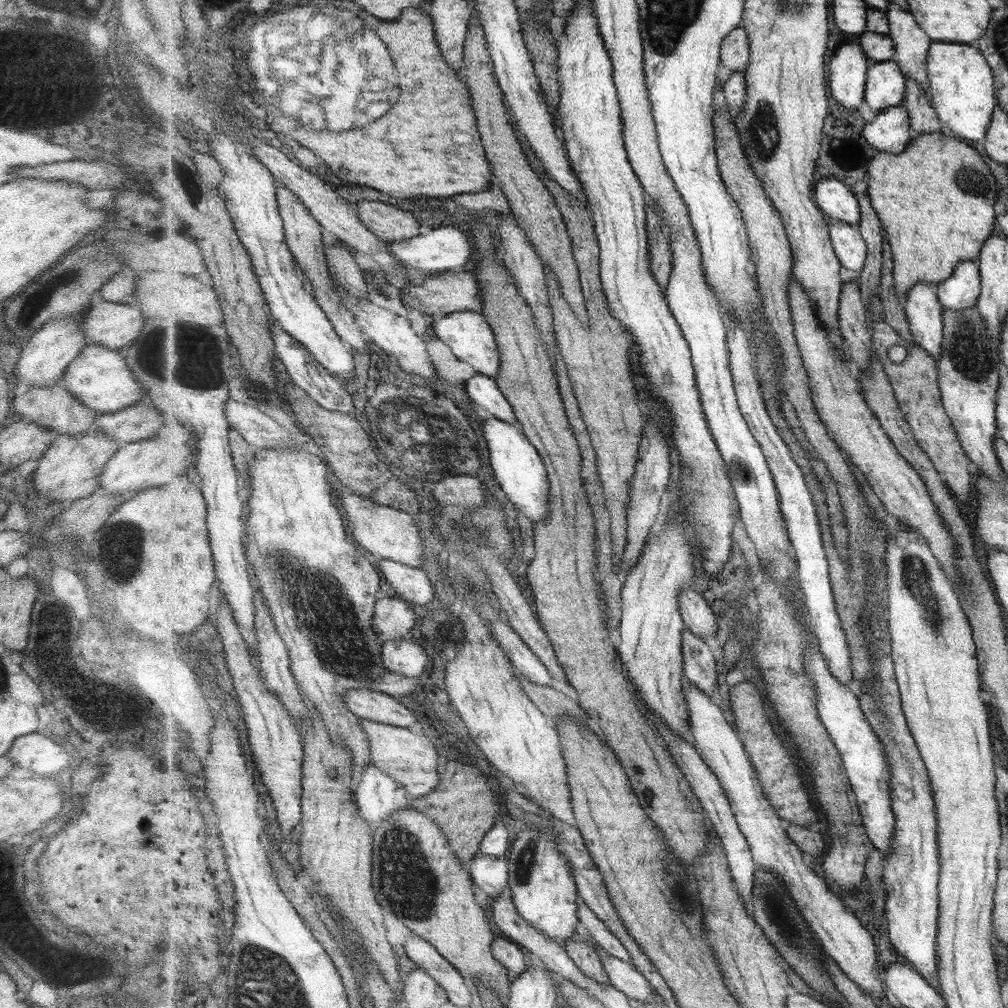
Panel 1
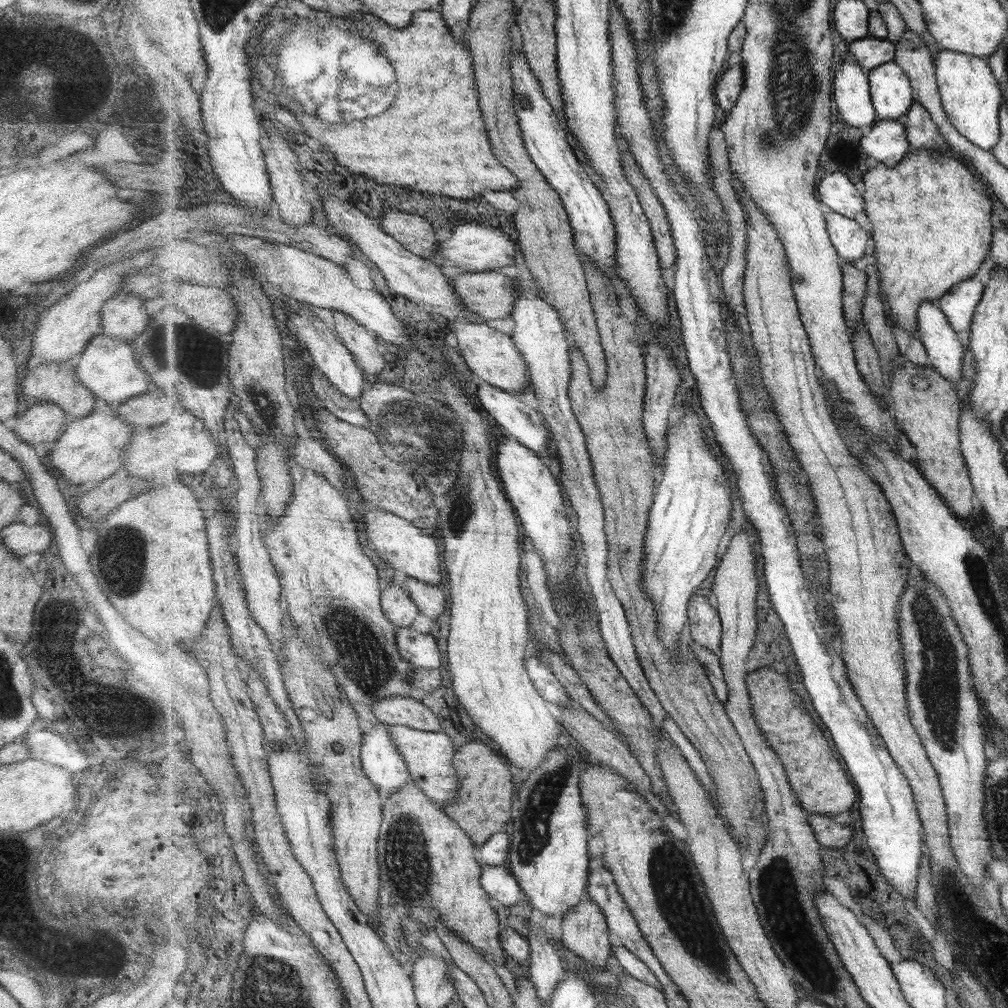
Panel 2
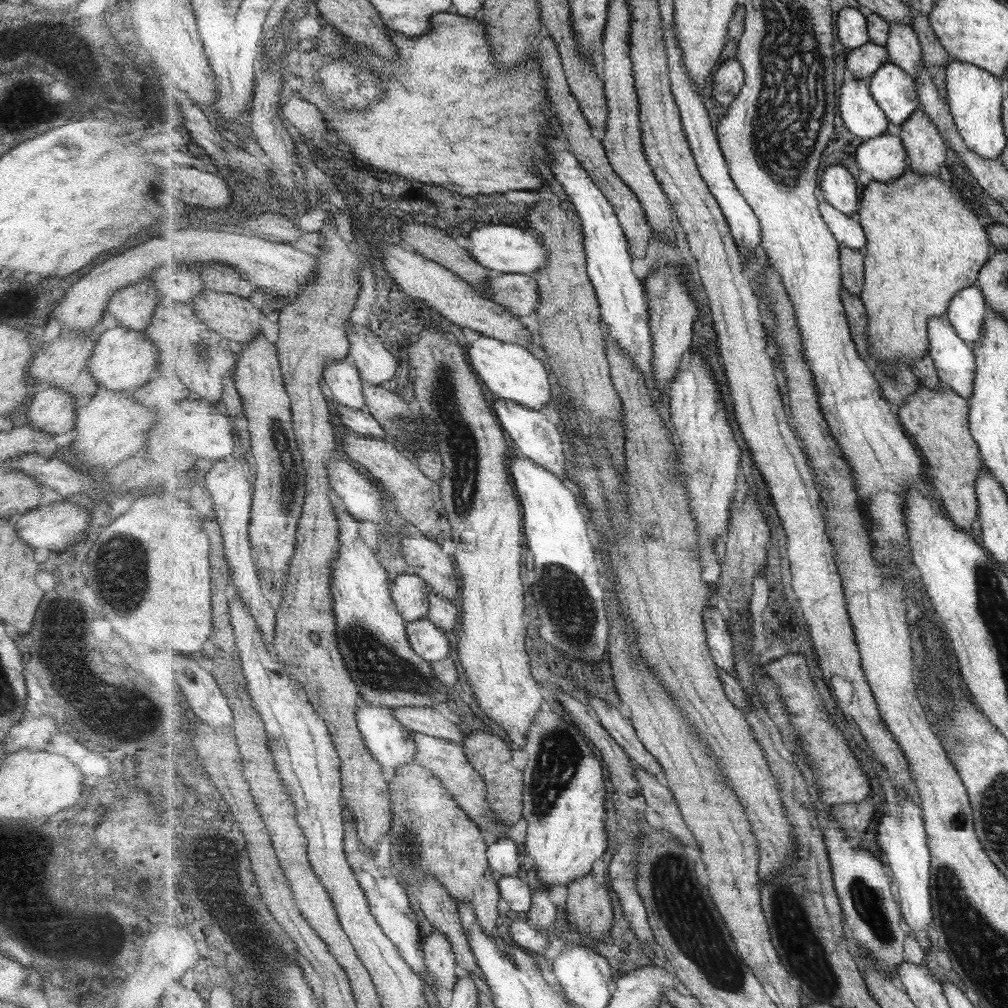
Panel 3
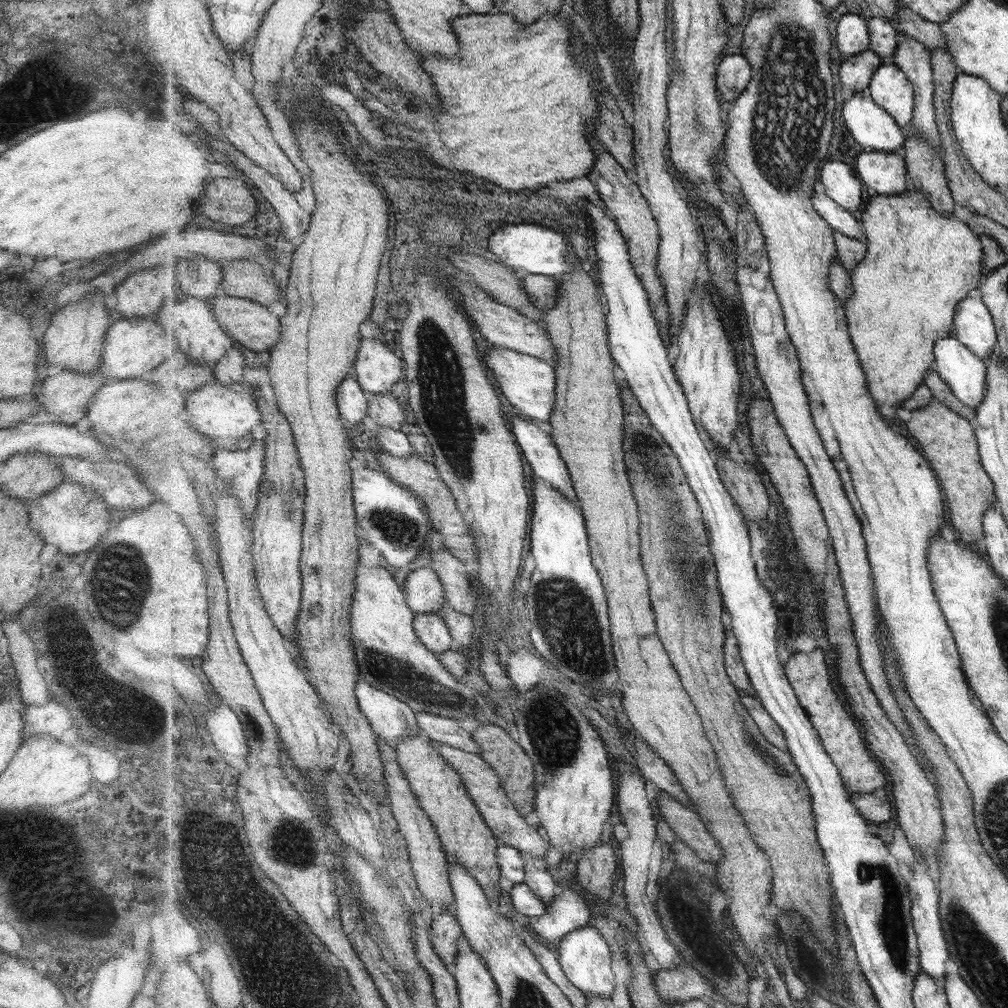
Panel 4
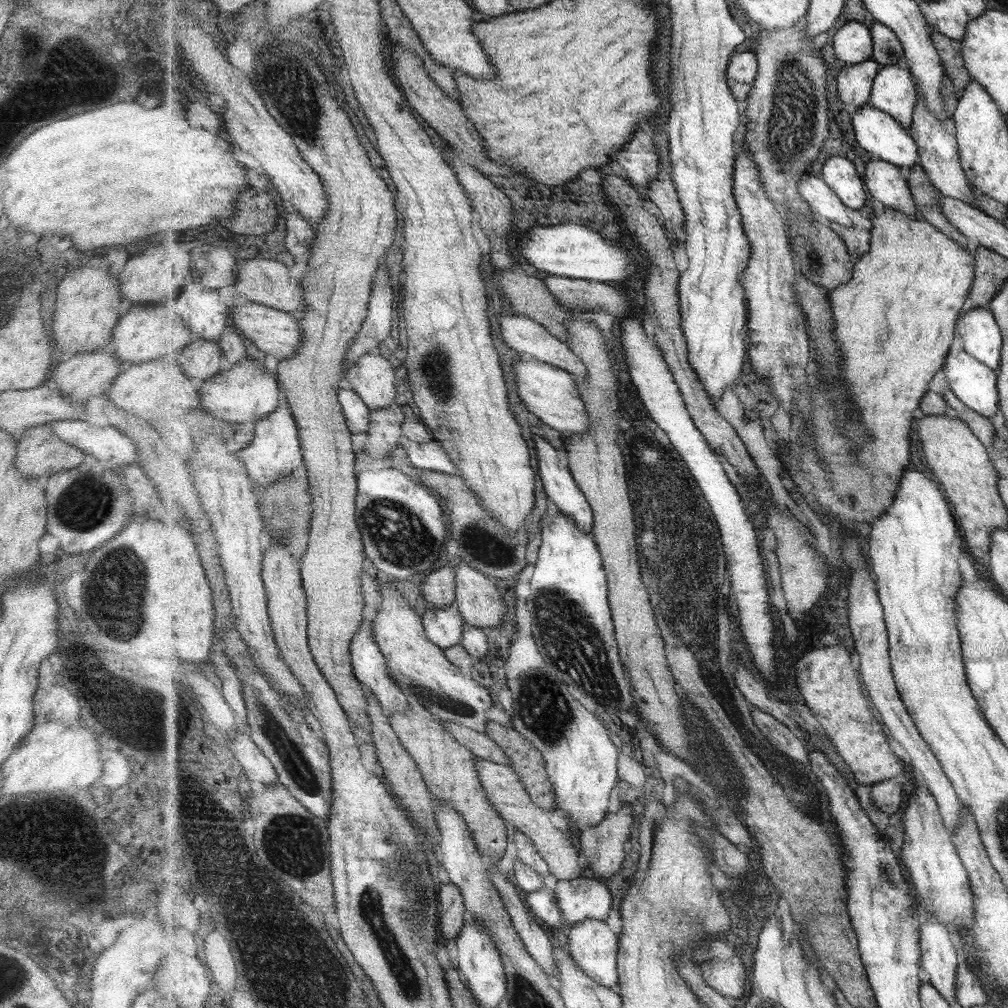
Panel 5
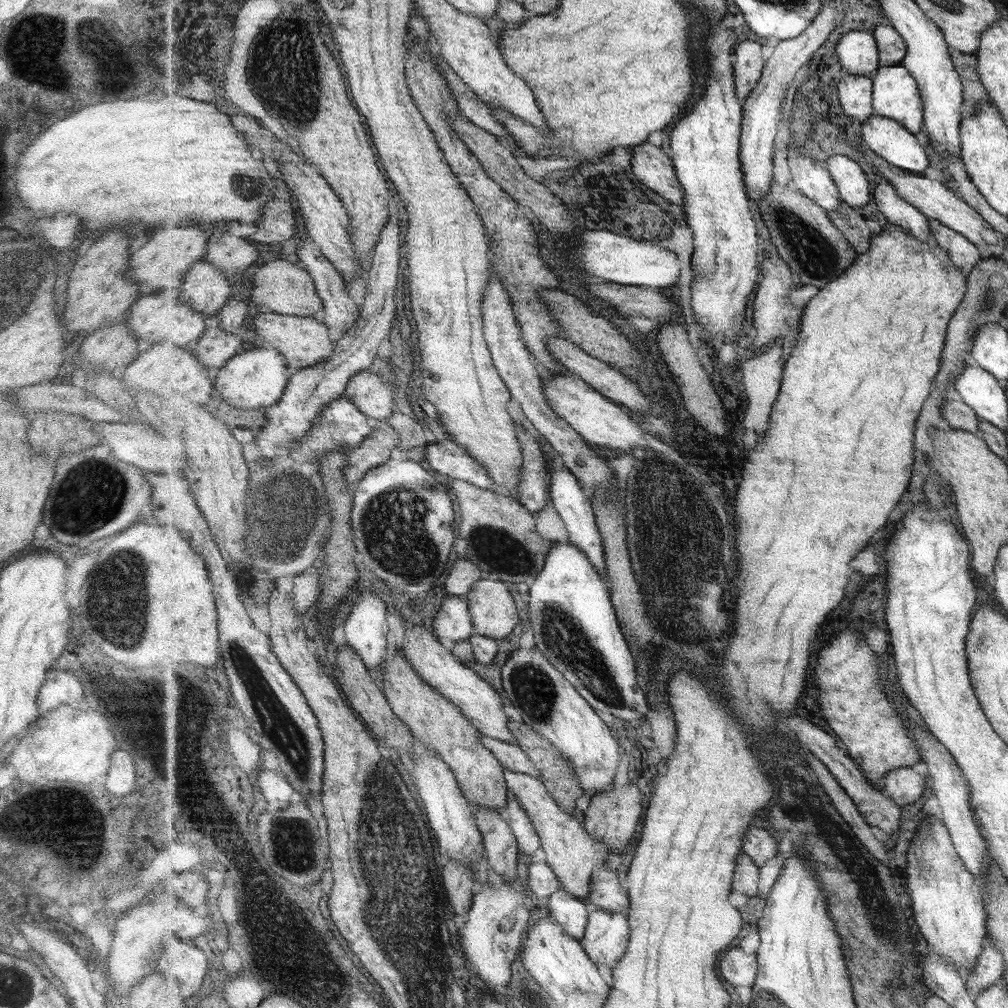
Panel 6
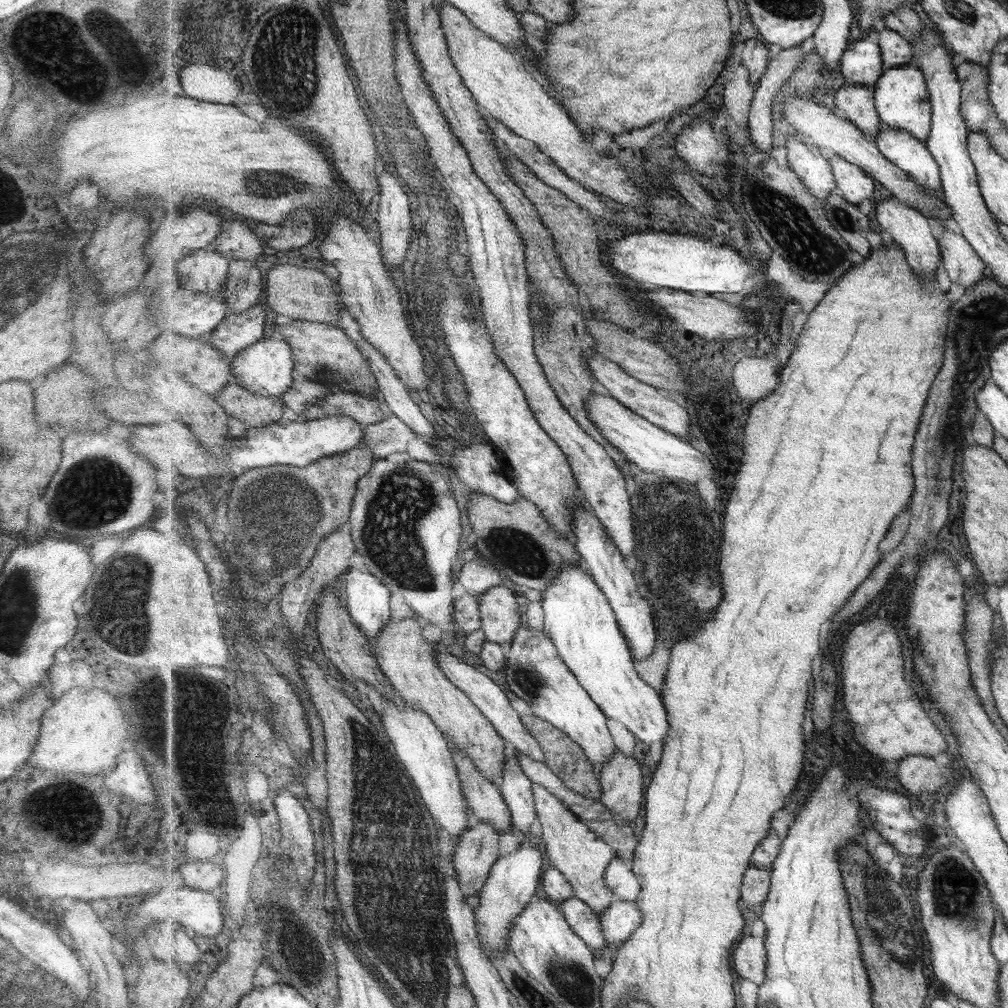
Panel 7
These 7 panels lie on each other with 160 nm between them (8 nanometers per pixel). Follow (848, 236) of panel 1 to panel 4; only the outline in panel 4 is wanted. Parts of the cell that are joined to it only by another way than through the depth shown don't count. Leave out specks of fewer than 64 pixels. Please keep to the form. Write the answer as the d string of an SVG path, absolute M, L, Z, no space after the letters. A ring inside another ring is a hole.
M819 181L814 184L814 196L812 197L814 207L824 219L834 228L851 238L864 238L859 228L859 217L853 212L843 208L826 193L825 185Z

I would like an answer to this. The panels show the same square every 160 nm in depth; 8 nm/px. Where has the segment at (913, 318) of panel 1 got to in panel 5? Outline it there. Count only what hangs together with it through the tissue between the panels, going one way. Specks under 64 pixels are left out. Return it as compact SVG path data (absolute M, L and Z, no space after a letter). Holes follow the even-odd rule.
M962 350L948 355L942 368L952 391L969 407L991 418L1000 409L998 373Z

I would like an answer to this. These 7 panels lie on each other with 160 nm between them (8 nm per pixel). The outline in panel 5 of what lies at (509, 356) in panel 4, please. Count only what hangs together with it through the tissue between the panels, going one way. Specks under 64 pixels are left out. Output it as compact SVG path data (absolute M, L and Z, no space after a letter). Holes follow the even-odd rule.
M518 360L513 362L516 374L516 390L526 408L561 434L584 433L590 429L590 416L579 392L578 379L567 370L540 360Z

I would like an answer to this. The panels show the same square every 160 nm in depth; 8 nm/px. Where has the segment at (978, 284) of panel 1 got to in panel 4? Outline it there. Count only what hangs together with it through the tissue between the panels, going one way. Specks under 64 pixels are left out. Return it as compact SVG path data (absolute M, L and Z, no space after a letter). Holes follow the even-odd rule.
M973 289L959 304L954 318L954 336L985 360L997 352L998 330L979 289Z

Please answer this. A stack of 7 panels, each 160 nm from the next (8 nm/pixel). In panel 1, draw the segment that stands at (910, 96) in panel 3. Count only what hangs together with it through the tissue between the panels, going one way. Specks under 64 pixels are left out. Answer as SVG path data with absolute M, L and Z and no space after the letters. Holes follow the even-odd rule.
M895 60L872 62L864 100L875 114L889 107L901 106L906 97L907 81Z

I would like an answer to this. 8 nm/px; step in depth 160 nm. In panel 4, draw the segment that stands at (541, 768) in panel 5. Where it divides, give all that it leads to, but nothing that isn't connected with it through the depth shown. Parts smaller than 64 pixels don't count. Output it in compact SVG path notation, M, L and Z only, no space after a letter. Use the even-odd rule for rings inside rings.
M483 726L481 730L477 730L473 734L473 738L480 746L480 755L485 762L488 762L493 769L497 771L502 778L502 785L509 794L510 799L515 803L517 810L523 815L527 816L529 812L536 810L535 799L535 766L534 762L530 759L530 756L526 753L526 750L511 738L511 734L508 734L499 726Z

